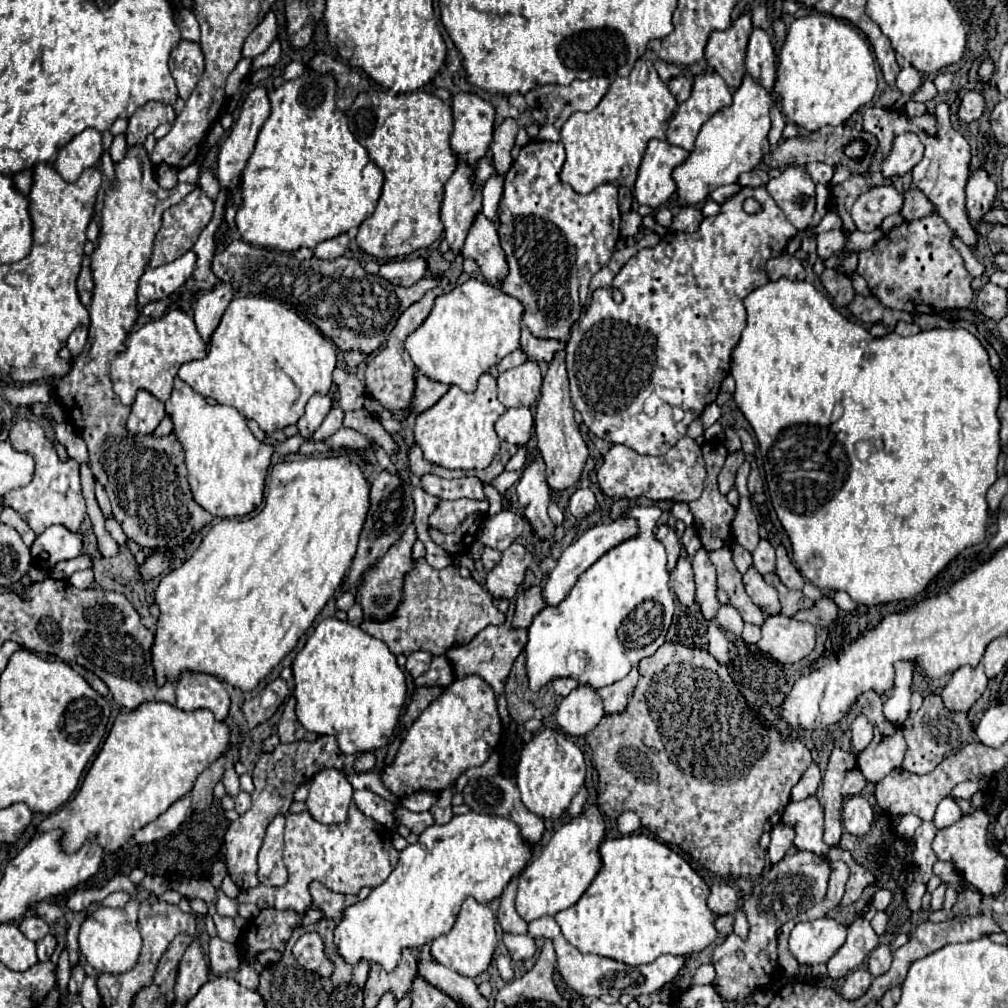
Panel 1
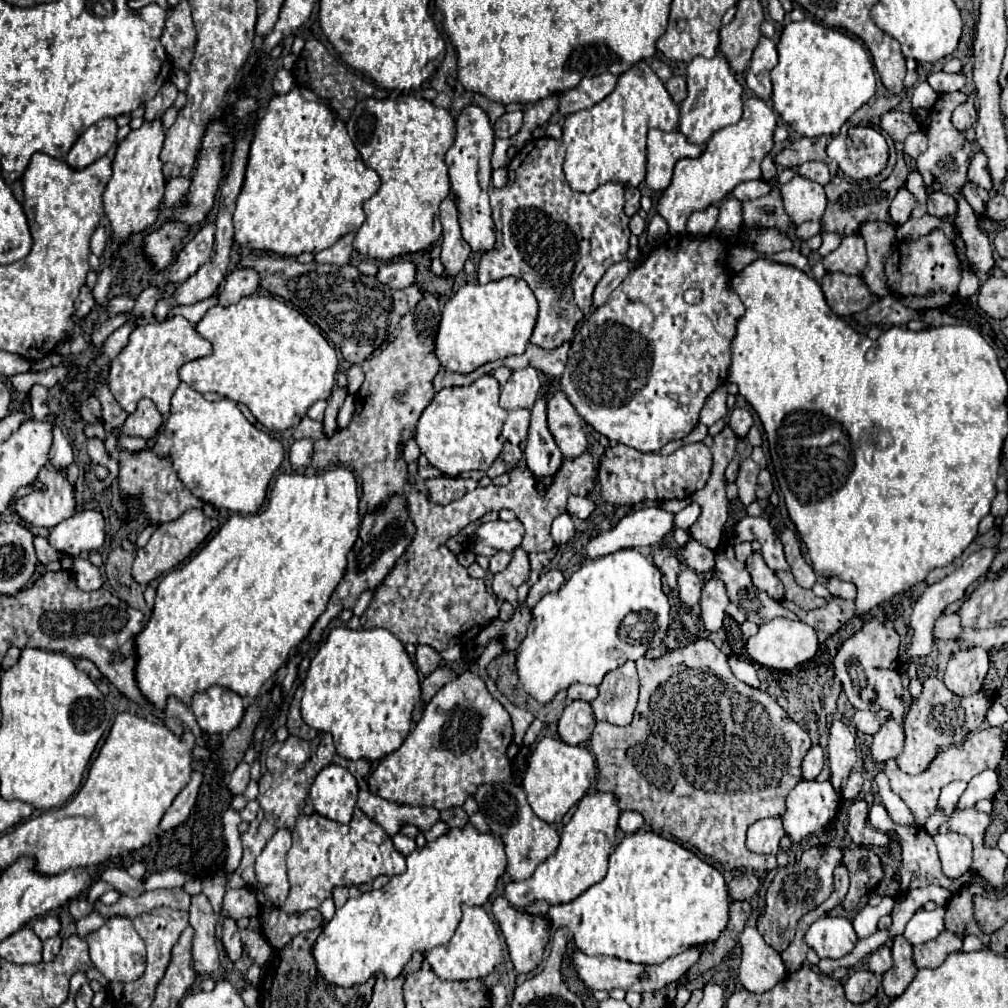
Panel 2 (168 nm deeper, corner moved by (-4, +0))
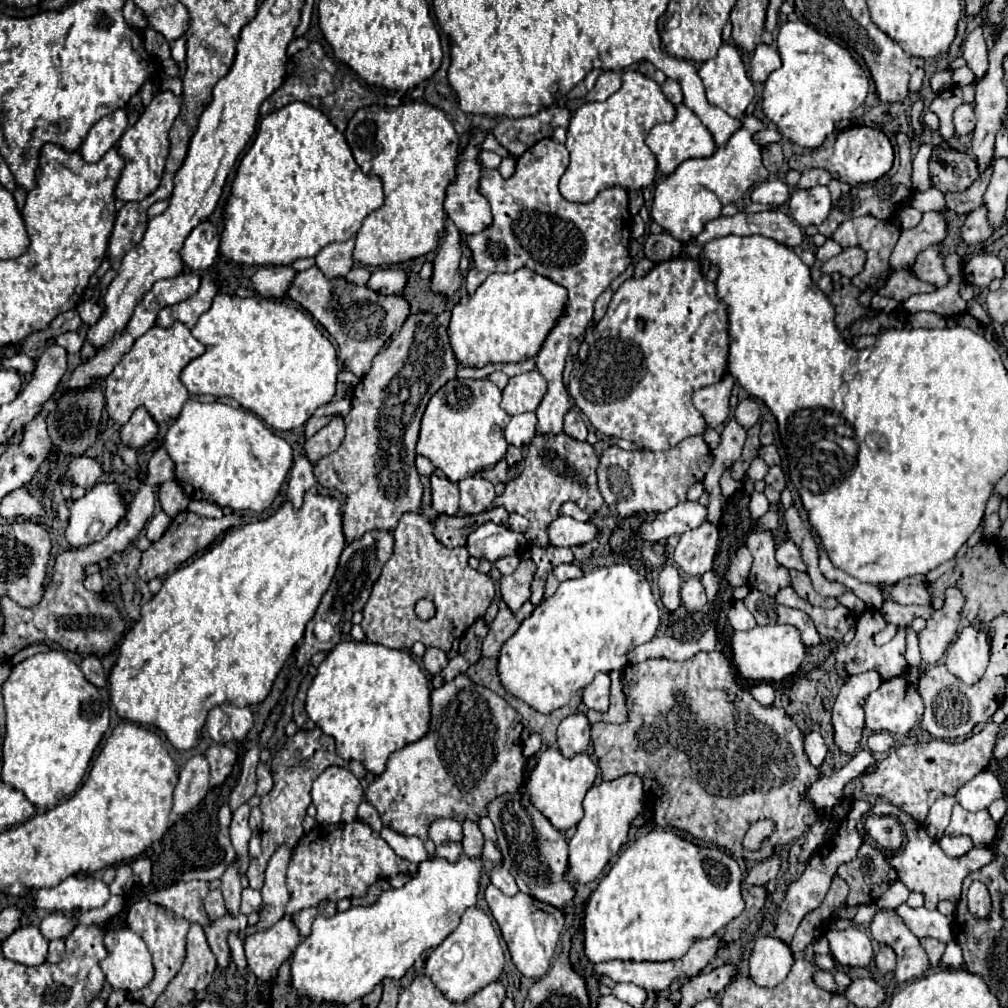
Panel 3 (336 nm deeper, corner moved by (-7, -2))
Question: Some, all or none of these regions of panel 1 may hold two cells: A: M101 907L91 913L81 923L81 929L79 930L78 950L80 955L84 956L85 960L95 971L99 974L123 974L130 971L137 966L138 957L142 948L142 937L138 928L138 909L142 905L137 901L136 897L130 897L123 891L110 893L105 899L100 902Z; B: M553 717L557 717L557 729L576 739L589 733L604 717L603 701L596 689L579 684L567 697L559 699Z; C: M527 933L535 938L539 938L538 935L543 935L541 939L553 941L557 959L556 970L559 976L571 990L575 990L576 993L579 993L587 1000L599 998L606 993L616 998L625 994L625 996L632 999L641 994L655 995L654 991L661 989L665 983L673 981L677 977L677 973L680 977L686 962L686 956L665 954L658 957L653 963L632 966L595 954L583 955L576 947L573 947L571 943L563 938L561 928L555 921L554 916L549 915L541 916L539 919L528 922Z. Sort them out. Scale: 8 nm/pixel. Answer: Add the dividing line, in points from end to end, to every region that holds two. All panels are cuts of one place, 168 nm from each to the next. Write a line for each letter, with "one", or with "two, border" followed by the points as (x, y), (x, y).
A: two, border (130, 897), (120, 907), (101, 906)
B: one
C: one

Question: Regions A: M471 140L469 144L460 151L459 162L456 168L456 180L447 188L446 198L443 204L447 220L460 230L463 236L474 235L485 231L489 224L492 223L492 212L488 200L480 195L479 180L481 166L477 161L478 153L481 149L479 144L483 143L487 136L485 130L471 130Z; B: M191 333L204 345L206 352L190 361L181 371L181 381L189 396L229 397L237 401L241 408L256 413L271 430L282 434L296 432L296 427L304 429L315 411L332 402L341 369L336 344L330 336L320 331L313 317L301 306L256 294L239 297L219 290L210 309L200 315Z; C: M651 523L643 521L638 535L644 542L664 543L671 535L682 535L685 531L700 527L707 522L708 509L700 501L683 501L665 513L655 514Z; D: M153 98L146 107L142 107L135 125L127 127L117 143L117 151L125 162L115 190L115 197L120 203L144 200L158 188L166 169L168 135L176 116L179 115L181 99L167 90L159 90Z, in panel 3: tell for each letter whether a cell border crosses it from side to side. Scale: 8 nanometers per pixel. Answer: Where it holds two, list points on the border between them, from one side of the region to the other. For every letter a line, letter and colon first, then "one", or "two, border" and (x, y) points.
A: one
B: one
C: one
D: one

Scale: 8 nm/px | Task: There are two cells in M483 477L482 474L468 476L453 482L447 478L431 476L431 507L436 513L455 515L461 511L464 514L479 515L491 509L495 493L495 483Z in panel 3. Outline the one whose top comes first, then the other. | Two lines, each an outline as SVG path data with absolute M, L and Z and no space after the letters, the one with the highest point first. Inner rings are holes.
M482 474L468 476L455 482L460 490L459 511L464 514L479 515L491 509L495 493L495 483L483 477Z
M431 476L431 507L436 513L455 515L459 511L460 490L447 478Z

